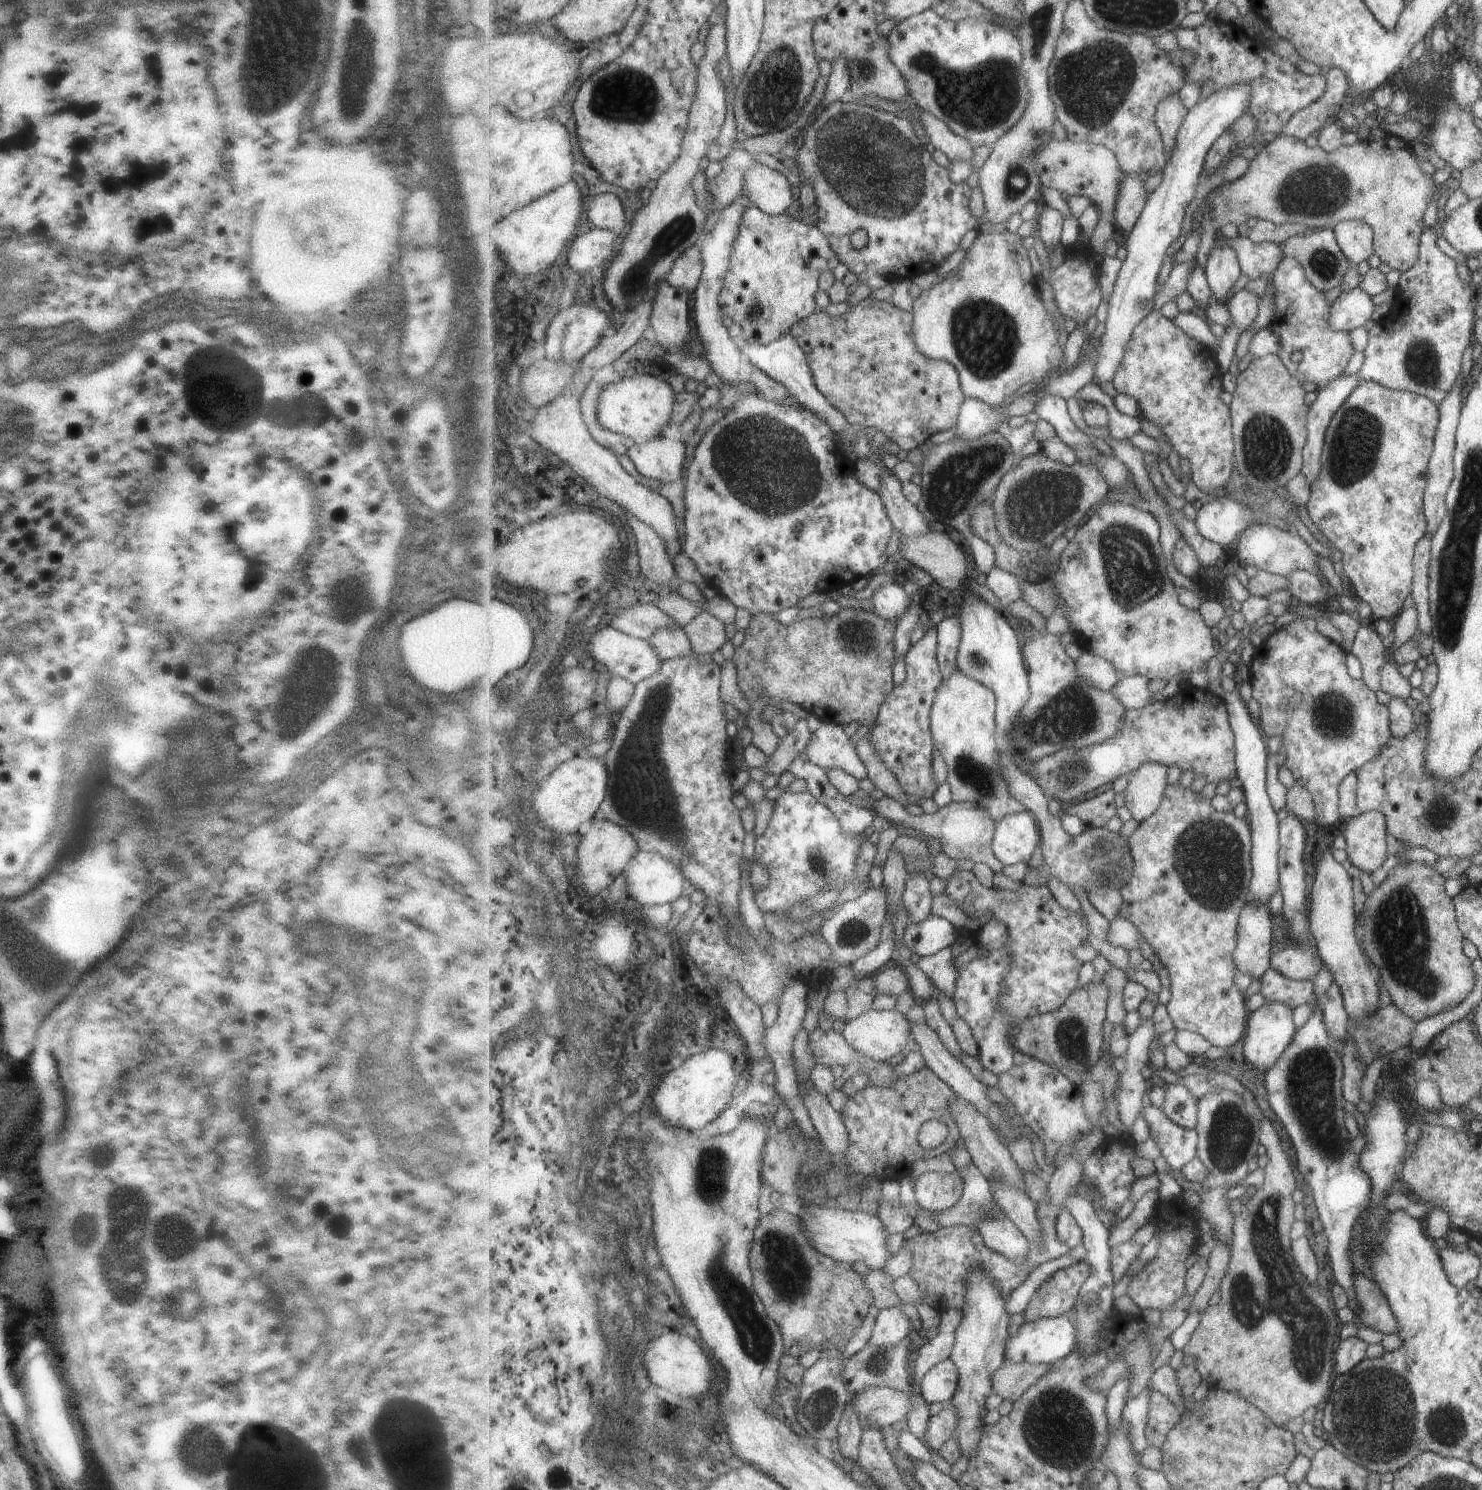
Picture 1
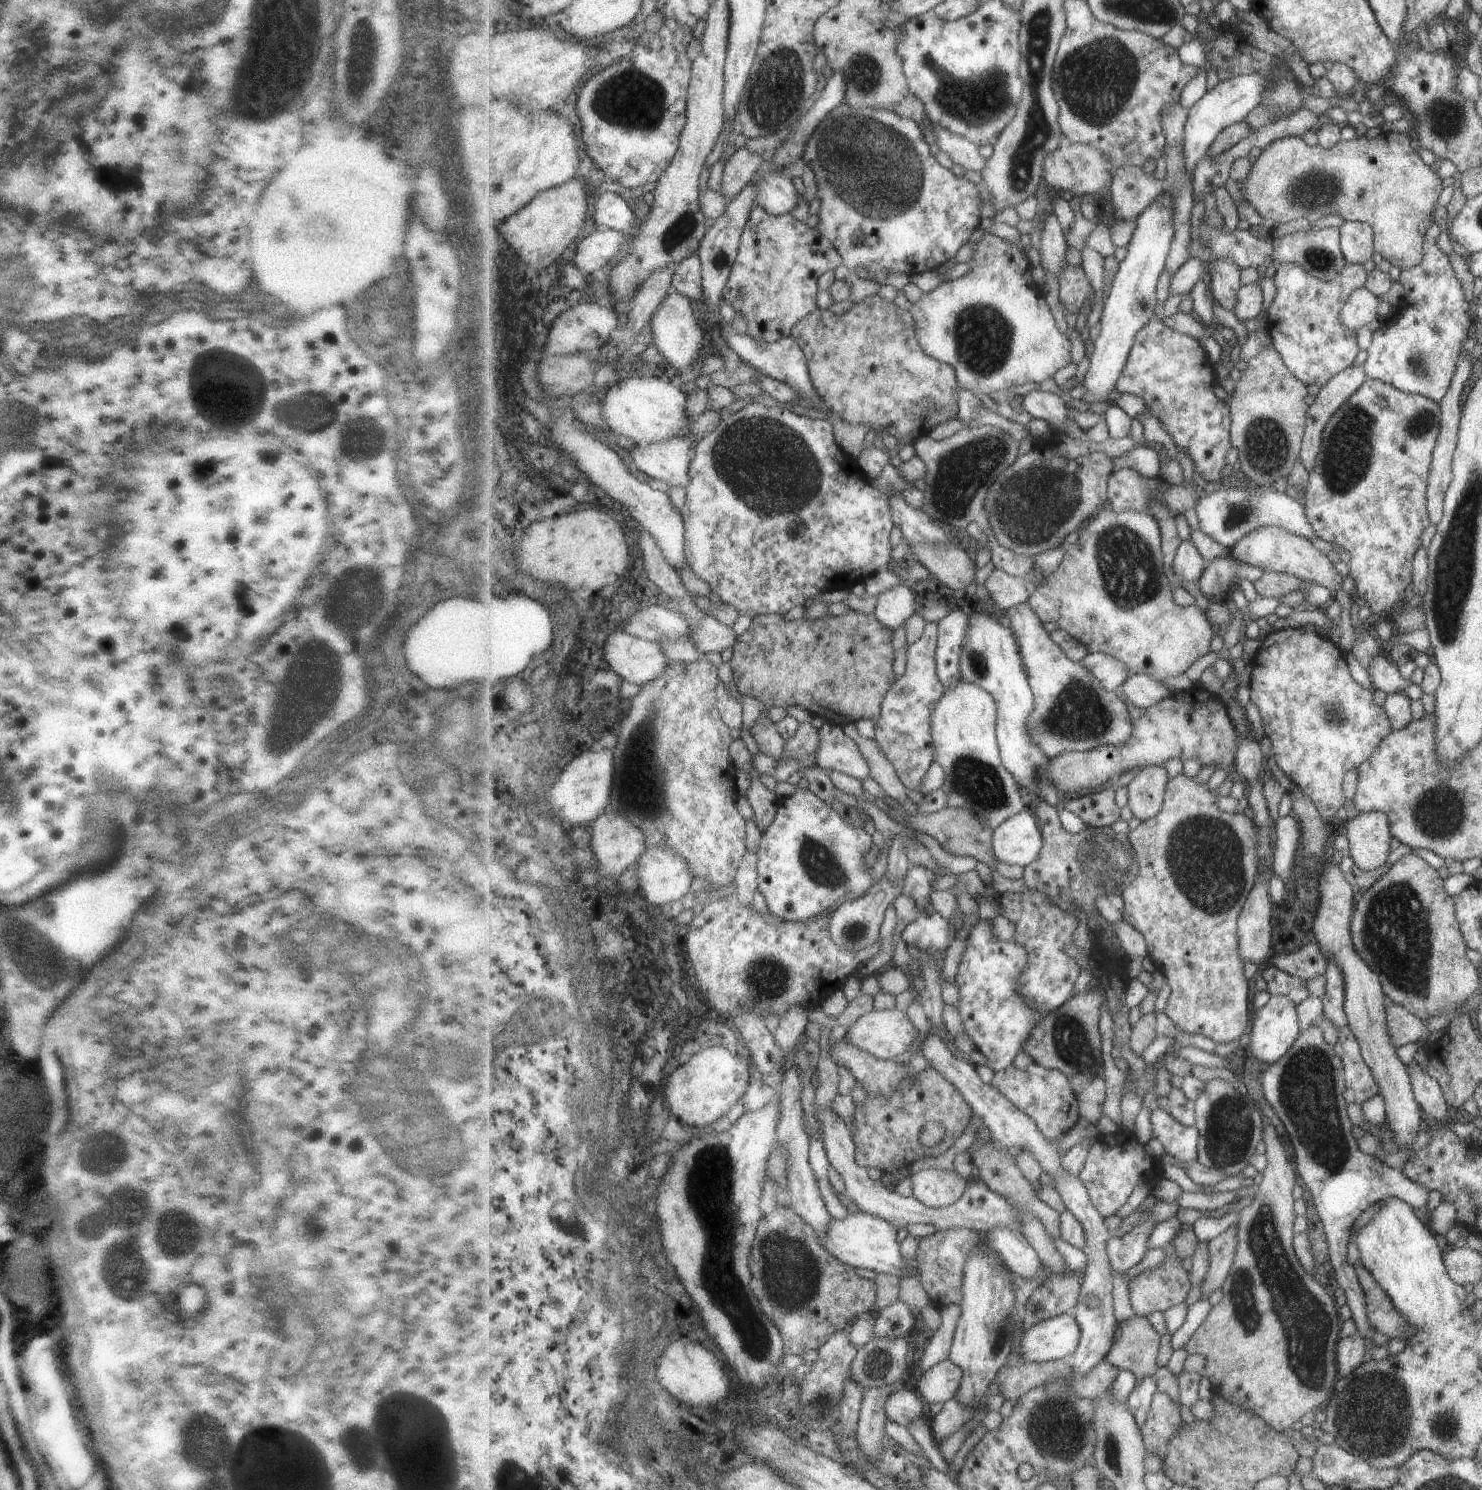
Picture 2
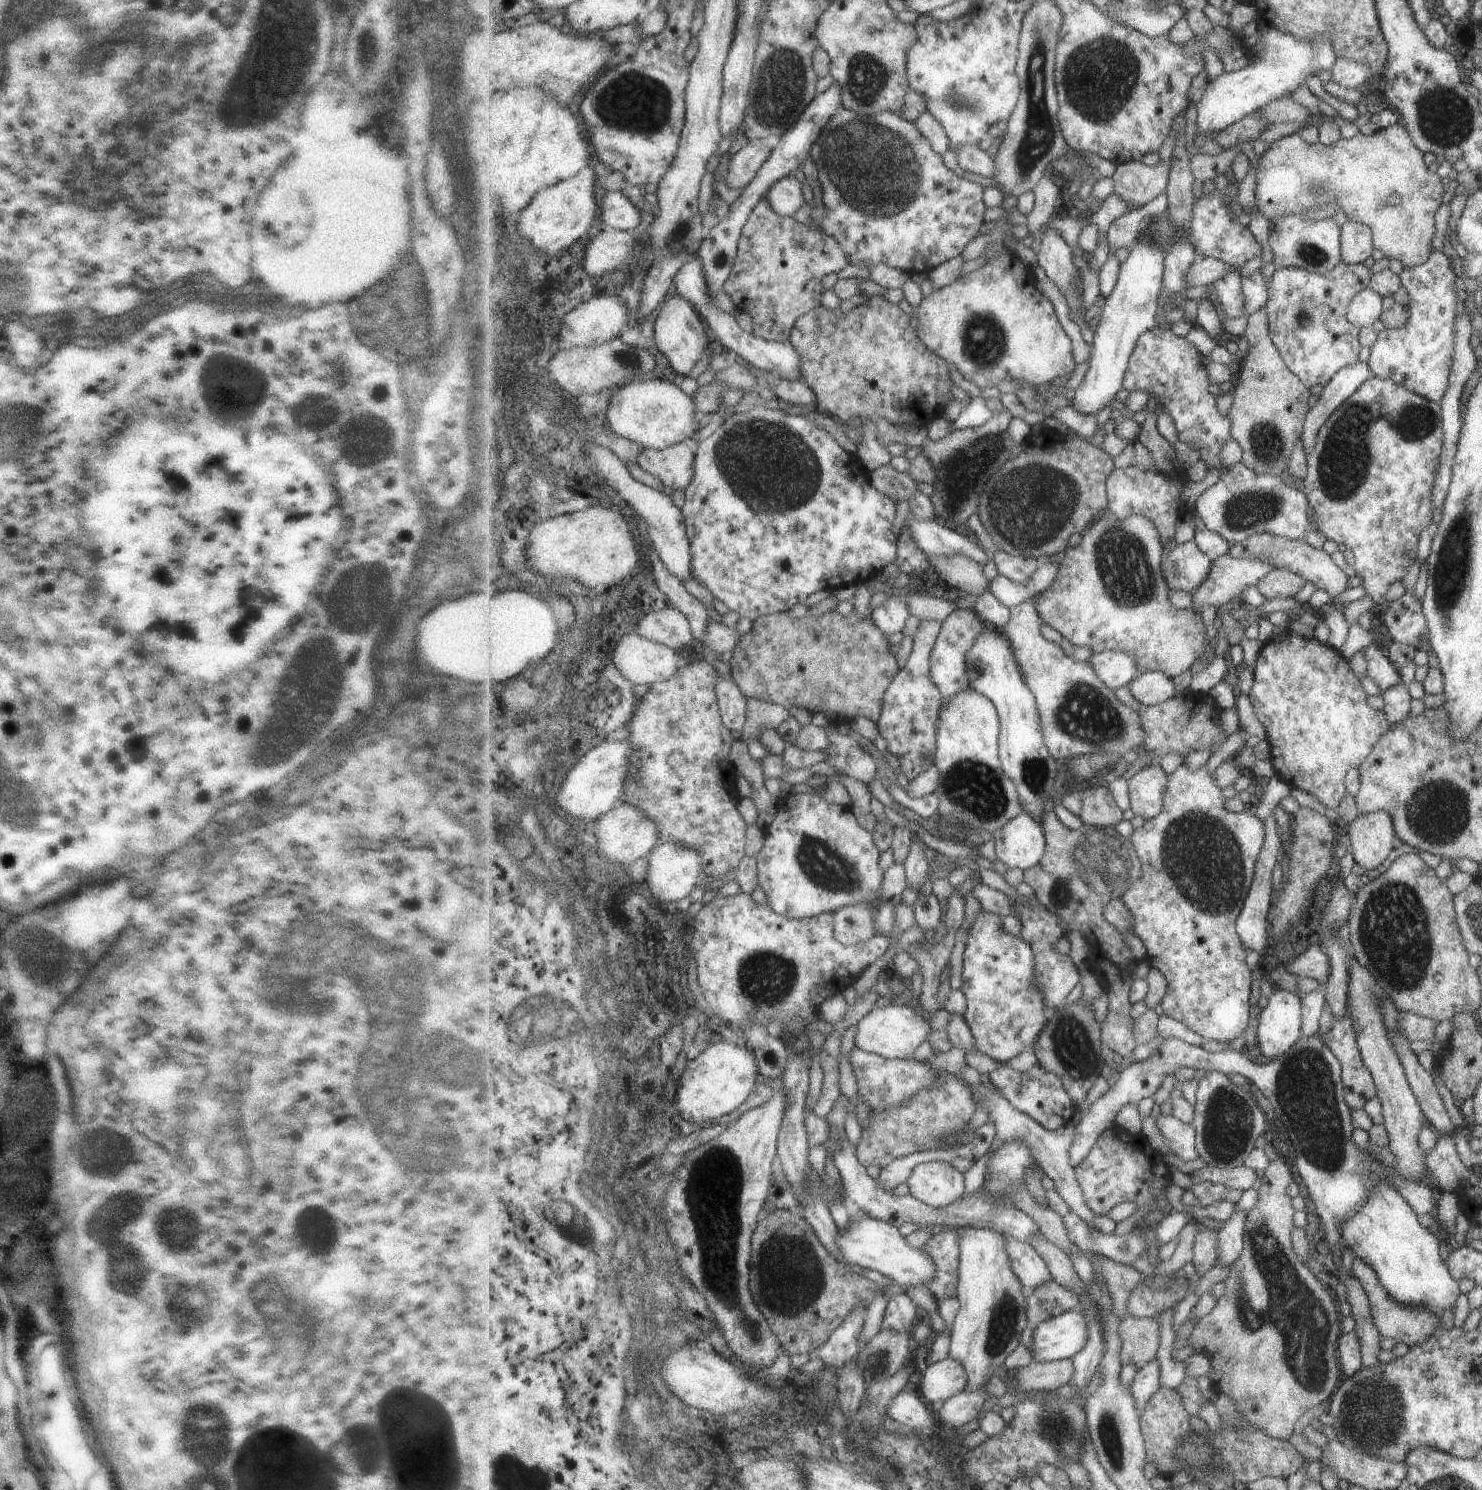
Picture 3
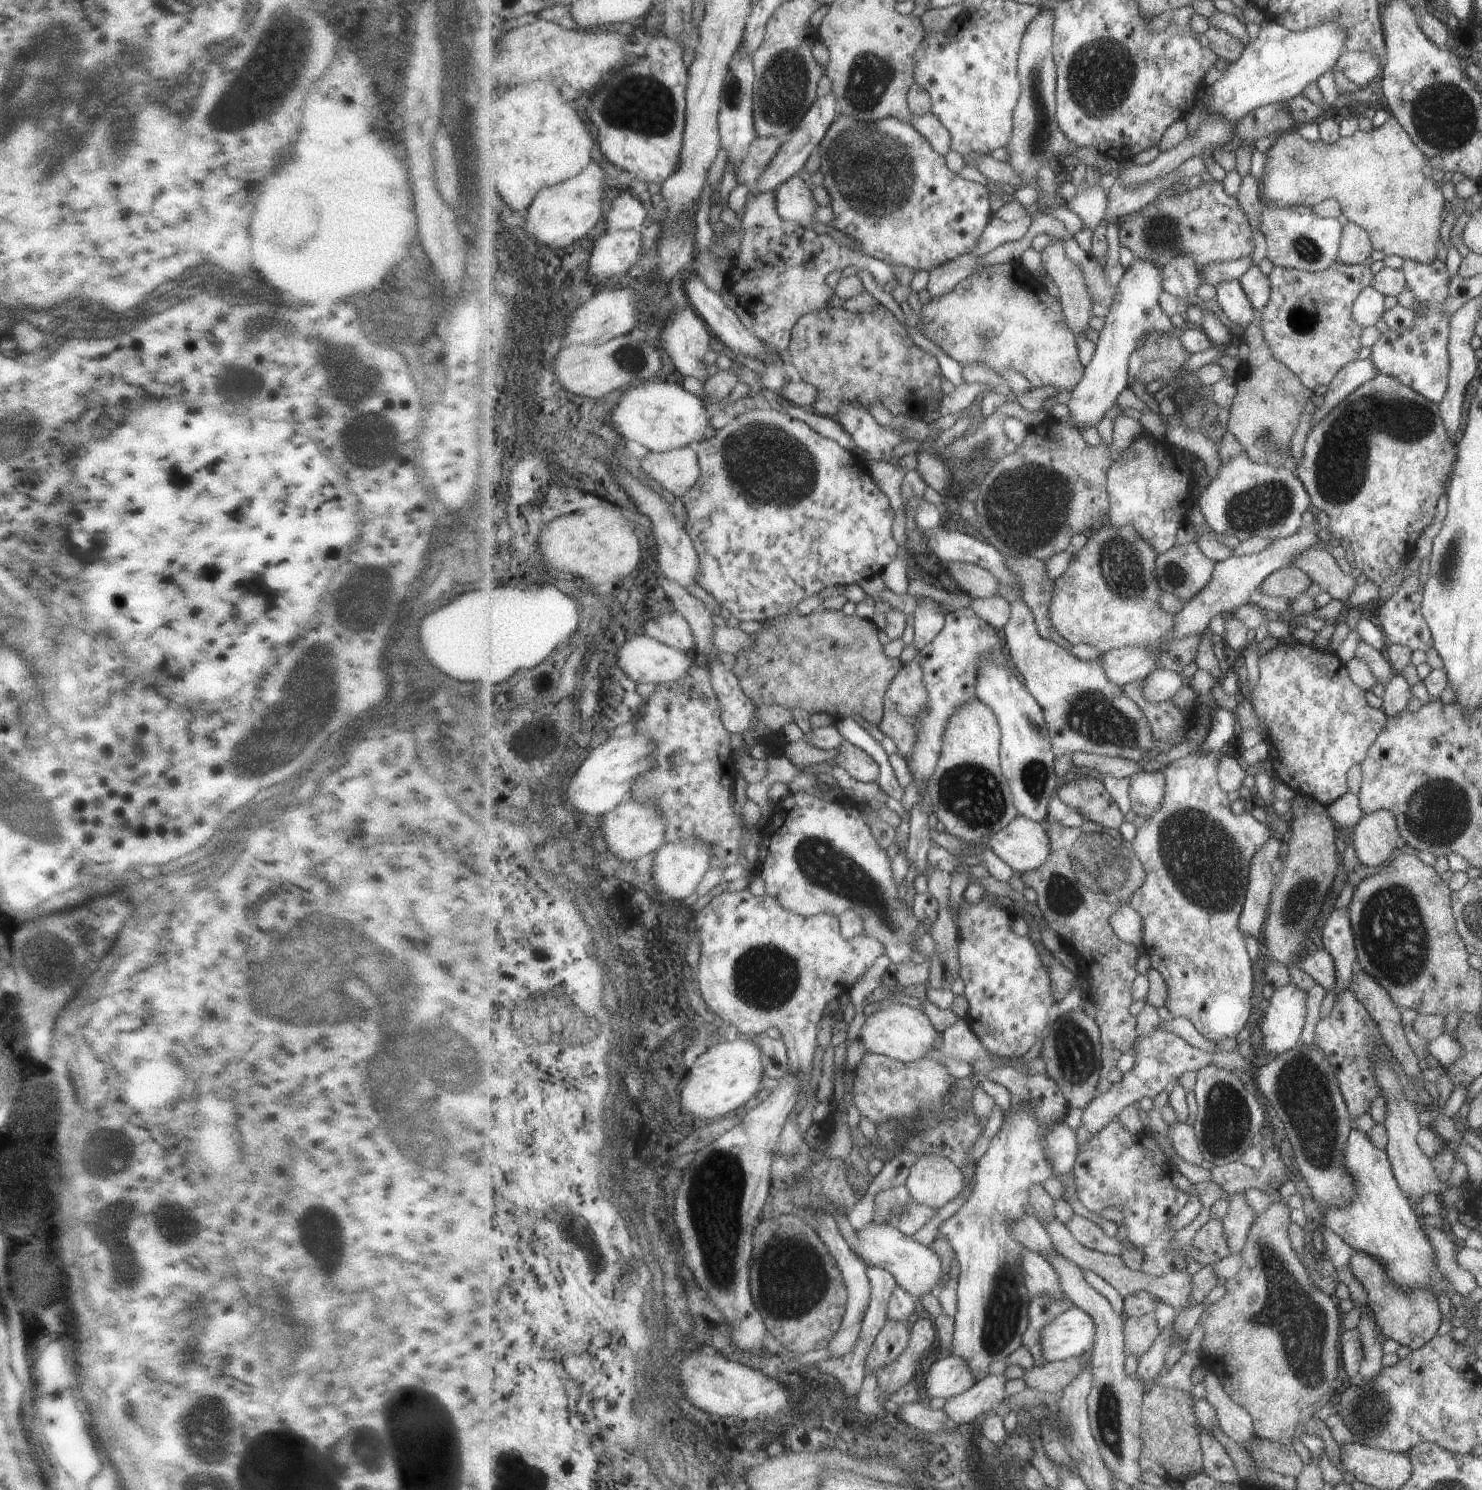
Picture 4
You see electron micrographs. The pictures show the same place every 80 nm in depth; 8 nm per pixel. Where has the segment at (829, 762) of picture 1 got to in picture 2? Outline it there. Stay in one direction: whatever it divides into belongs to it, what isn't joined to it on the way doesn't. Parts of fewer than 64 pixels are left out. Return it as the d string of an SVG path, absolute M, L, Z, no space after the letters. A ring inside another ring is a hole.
M827 719L820 728L820 747L816 752L816 764L821 768L837 770L859 780L870 777L870 766L861 754L859 745L843 732L843 723Z

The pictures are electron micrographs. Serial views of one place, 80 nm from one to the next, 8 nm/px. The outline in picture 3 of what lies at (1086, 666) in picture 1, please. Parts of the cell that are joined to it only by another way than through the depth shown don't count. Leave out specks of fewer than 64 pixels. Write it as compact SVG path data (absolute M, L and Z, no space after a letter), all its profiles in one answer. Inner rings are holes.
M1101 651L1093 653L1088 660L1101 680L1116 691L1128 685L1140 672L1136 657L1129 653Z

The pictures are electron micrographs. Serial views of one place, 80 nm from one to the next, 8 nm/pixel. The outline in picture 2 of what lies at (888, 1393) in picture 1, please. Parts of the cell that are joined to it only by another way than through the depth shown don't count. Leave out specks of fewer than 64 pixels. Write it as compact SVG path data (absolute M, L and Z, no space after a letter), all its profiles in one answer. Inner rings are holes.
M901 1385L899 1390L892 1392L885 1405L886 1416L889 1421L907 1427L913 1420L923 1416L924 1403L915 1392L911 1392Z

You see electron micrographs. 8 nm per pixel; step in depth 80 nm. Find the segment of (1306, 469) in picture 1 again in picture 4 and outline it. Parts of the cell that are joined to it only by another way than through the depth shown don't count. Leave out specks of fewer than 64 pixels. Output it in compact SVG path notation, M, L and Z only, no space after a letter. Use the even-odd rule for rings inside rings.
M1370 358L1357 359L1349 363L1336 376L1324 394L1324 401L1314 414L1311 421L1311 428L1315 428L1333 409L1336 409L1347 396L1354 390L1357 390L1362 384L1368 380L1375 378L1379 374L1377 367Z

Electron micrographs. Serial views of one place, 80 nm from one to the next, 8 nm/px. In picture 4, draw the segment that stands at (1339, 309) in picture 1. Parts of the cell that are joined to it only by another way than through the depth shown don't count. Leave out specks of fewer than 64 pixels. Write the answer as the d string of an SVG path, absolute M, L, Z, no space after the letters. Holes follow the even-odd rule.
M1369 286L1357 297L1352 316L1357 324L1370 327L1384 318L1384 312L1385 295Z

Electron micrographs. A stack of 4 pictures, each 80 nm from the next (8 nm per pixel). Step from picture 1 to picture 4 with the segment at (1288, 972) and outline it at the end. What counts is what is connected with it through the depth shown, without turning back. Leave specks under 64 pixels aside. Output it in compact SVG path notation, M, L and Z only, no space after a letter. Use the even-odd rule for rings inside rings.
M1324 947L1308 954L1300 960L1300 968L1309 976L1312 976L1319 985L1329 990L1334 990L1339 983L1339 976L1336 972L1336 960L1333 955Z

